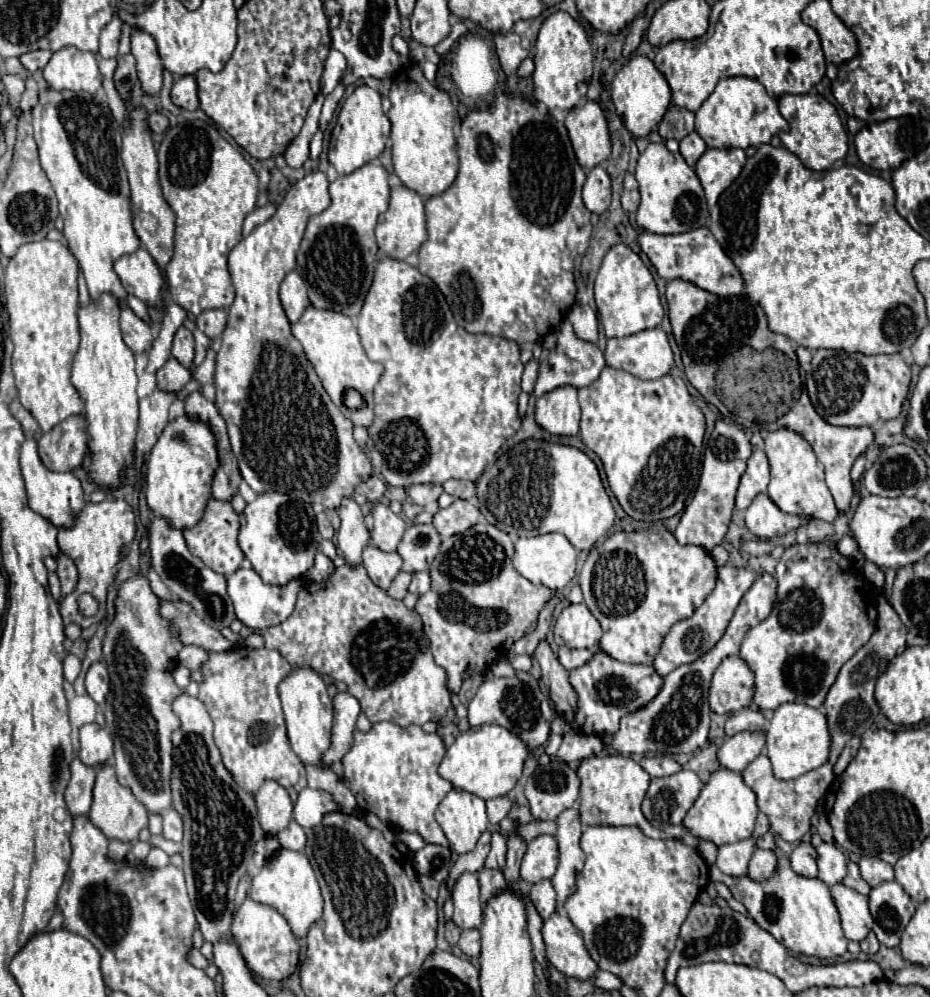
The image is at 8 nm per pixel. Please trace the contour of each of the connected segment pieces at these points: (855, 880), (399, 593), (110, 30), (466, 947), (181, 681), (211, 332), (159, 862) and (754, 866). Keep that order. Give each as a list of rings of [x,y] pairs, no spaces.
[[[853,861],[849,863],[849,873],[847,873],[847,877],[843,879],[843,883],[845,883],[847,887],[859,891],[861,895],[869,895],[869,891],[871,891],[871,887],[863,881],[863,877],[861,877],[861,873],[859,873],[859,865],[853,863]]]
[[[397,573],[397,577],[393,579],[391,587],[387,589],[387,595],[391,595],[393,599],[403,599],[405,593],[407,593],[407,587],[409,587],[409,581],[411,581],[411,575],[409,573]]]
[[[113,15],[111,23],[105,25],[105,29],[101,31],[101,39],[99,39],[99,55],[103,59],[109,57],[117,57],[117,49],[119,49],[119,37],[121,37],[121,19],[117,15]]]
[[[467,929],[461,933],[459,939],[459,947],[467,957],[479,957],[479,949],[481,949],[481,937],[479,937],[479,929]]]
[[[177,665],[173,671],[171,671],[171,675],[173,675],[173,679],[175,679],[175,683],[177,683],[177,687],[181,689],[181,691],[185,691],[185,687],[187,687],[187,683],[191,681],[191,677],[189,677],[189,669],[185,669],[185,667],[181,667],[181,665]]]
[[[209,309],[197,317],[197,329],[215,343],[219,343],[225,325],[227,325],[227,313],[223,309]]]
[[[151,847],[147,859],[145,859],[145,865],[147,867],[165,867],[169,865],[169,855],[163,851],[163,849],[157,849],[157,847]]]
[[[757,849],[749,861],[749,879],[757,883],[767,881],[775,873],[775,867],[777,867],[777,855],[773,851]]]

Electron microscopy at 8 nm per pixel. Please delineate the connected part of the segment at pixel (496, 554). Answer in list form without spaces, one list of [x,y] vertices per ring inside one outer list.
[[[477,523],[461,535],[453,535],[443,539],[439,555],[433,559],[429,575],[431,575],[431,591],[419,597],[415,605],[415,613],[423,621],[423,631],[431,643],[431,653],[435,663],[447,671],[447,689],[451,693],[459,693],[465,679],[473,675],[485,673],[495,659],[509,651],[509,647],[525,635],[531,625],[537,623],[537,615],[541,607],[549,601],[551,589],[543,585],[533,585],[529,579],[519,575],[511,563],[513,557],[513,541],[511,537],[489,523]]]

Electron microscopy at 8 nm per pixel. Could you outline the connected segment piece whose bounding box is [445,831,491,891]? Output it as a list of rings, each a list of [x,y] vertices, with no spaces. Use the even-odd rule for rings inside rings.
[[[485,831],[479,841],[477,841],[477,847],[469,853],[463,853],[459,855],[459,859],[451,865],[451,871],[449,871],[449,877],[447,877],[447,889],[453,891],[459,875],[463,873],[477,873],[483,865],[485,865],[485,857],[489,853],[489,843],[491,843],[491,833]]]

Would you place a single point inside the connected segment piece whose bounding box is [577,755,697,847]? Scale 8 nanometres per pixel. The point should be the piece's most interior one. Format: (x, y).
(612, 788)

